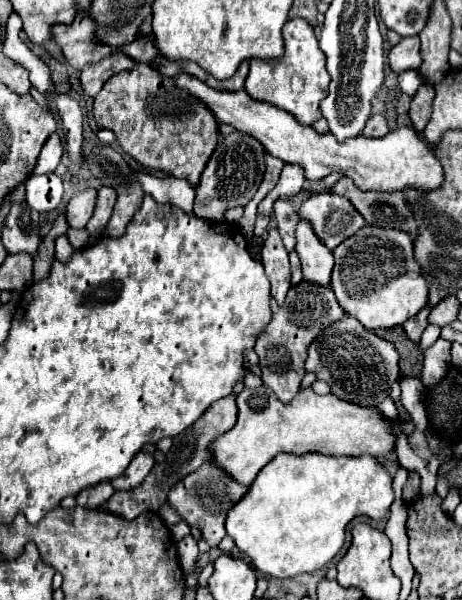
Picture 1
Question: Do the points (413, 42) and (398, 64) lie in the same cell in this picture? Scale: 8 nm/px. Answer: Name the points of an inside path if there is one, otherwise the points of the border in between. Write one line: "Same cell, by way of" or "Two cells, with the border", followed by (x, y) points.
Same cell, by way of (401, 56)

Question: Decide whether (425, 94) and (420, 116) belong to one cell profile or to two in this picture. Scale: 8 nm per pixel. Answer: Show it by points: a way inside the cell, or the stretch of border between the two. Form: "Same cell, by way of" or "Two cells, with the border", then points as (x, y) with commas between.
Same cell, by way of (425, 105)

